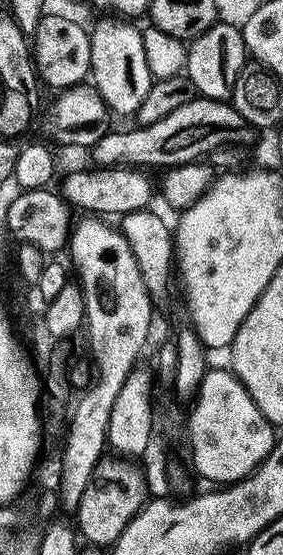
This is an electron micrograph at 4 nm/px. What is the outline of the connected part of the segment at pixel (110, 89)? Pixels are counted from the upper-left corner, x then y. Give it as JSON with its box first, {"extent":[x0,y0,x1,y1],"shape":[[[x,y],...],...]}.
{"extent":[90,16,153,115],"shape":[[[103,16],[99,23],[96,24],[95,30],[90,31],[91,35],[91,72],[90,77],[93,79],[94,89],[104,98],[106,109],[112,115],[115,114],[131,114],[138,115],[143,101],[153,85],[153,79],[149,72],[149,64],[145,60],[145,44],[143,43],[142,33],[137,29],[134,30],[134,25],[128,24],[123,20],[116,20],[111,16]]]}

